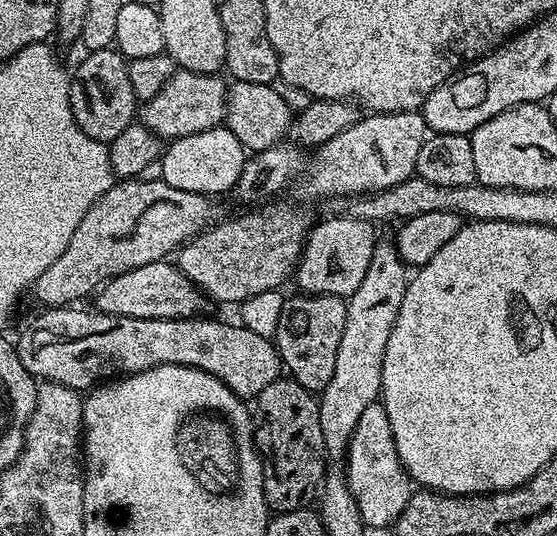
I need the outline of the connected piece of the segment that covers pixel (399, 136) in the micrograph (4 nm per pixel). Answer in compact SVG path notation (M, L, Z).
M415 110L394 114L366 113L355 124L351 124L351 128L339 132L339 136L331 136L331 140L316 147L317 159L314 162L312 159L311 165L304 171L299 186L305 189L305 194L309 198L344 199L346 196L374 194L395 184L403 184L408 178L414 177L419 160L419 148L423 148L430 133L425 117Z

